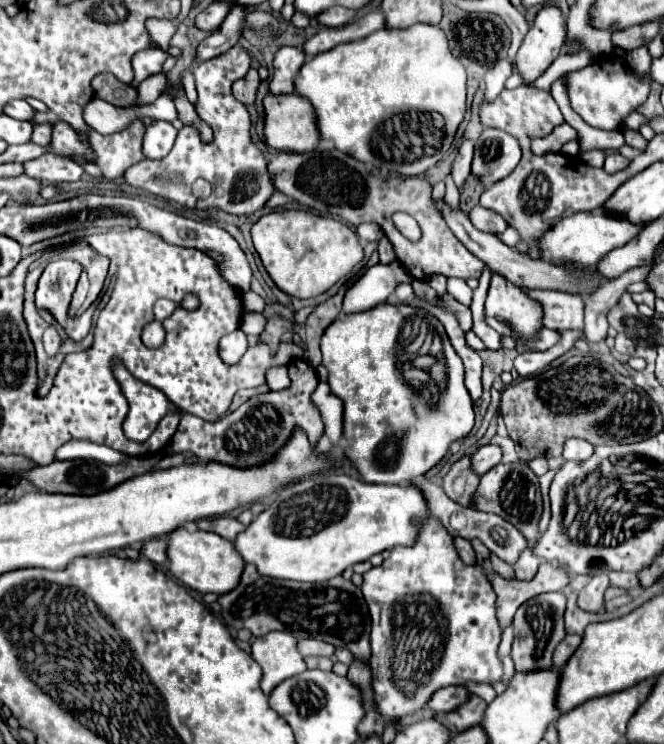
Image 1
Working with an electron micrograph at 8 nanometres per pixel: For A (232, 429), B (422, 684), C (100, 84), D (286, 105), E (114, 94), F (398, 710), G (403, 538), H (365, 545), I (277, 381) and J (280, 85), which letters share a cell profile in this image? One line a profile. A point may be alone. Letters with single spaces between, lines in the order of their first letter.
A
B F
C E
D
G H
I
J

